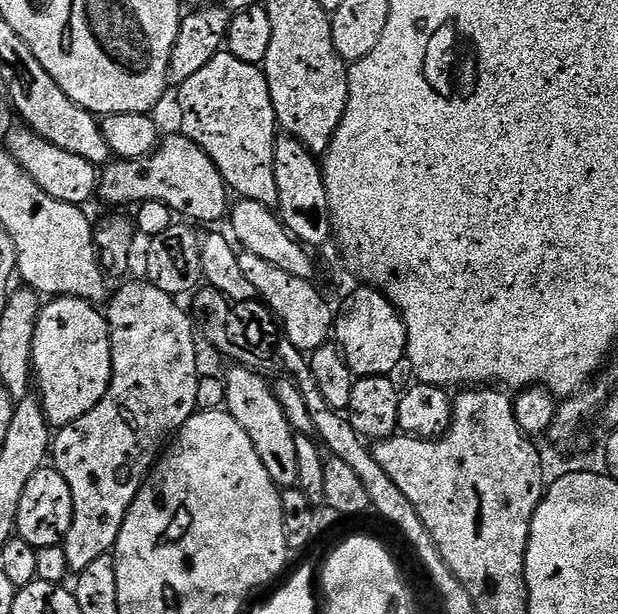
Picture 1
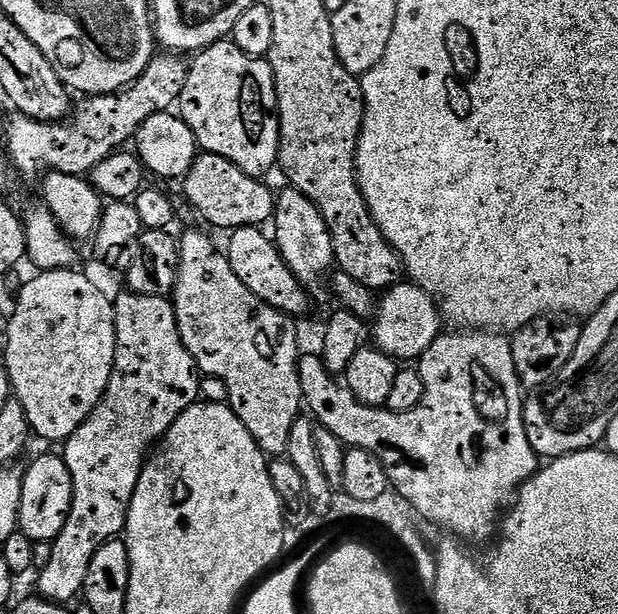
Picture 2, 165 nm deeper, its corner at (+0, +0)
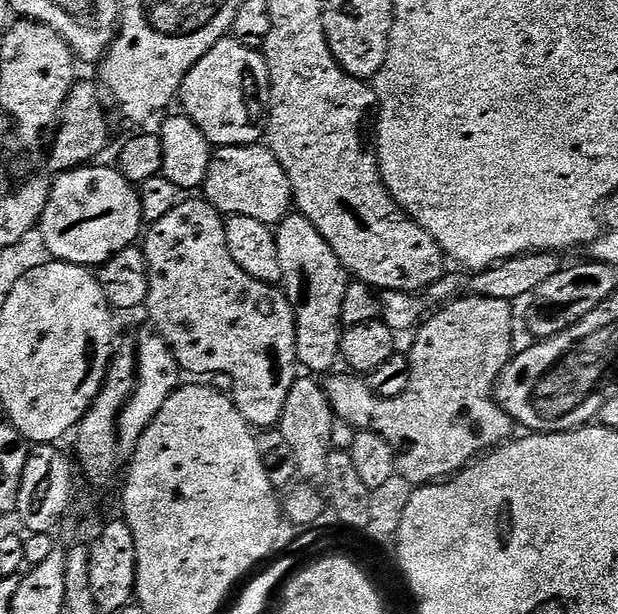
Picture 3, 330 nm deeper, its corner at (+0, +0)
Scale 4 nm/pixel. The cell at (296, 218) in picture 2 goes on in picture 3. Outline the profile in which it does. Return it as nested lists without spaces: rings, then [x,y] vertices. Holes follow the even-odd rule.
[[[289,214],[275,229],[276,245],[284,271],[283,283],[288,284],[286,292],[294,298],[296,310],[296,355],[299,363],[312,372],[328,374],[341,359],[342,304],[350,283],[349,273],[345,272],[334,250],[318,234],[314,225],[302,215]]]

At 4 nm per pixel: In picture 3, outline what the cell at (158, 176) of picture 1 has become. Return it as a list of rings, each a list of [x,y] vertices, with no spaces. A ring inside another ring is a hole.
[[[263,143],[217,147],[202,196],[225,217],[245,216],[269,226],[279,226],[294,208],[290,178],[271,147]]]

